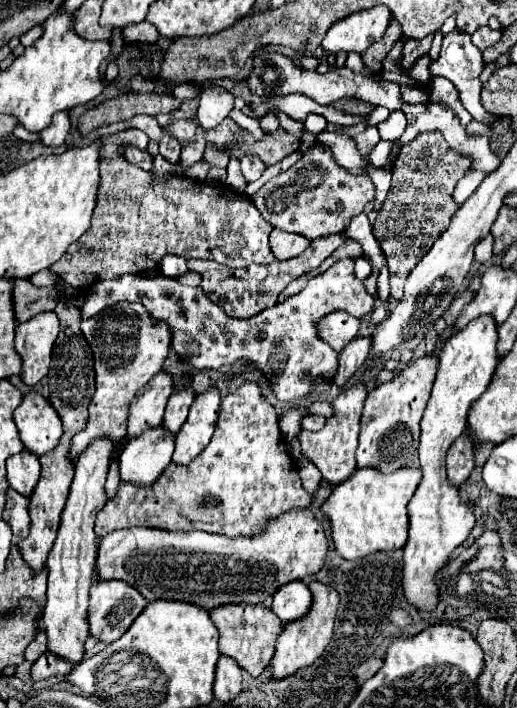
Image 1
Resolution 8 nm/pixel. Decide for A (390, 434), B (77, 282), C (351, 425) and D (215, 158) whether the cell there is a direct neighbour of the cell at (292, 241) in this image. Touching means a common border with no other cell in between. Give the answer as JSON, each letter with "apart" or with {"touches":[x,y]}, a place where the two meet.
{"A":"apart","B":{"touches":[269,245]},"C":"apart","D":"apart"}

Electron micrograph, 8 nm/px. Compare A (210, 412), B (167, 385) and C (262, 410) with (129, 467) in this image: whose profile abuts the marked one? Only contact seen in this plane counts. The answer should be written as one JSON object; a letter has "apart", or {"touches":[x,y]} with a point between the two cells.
{"A":{"touches":[174,447]},"B":{"touches":[143,431]},"C":{"touches":[146,484]}}

